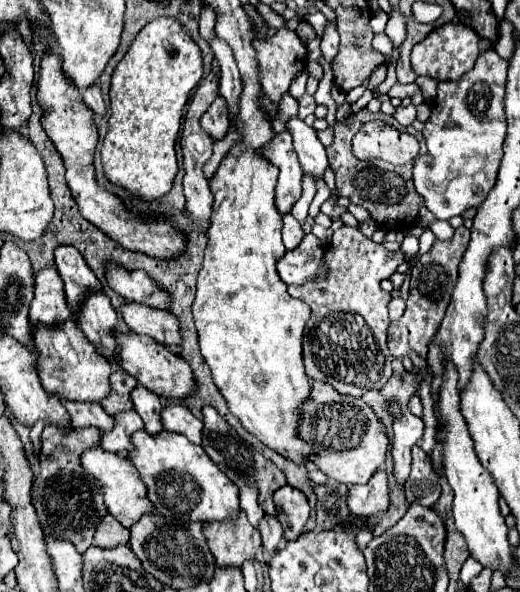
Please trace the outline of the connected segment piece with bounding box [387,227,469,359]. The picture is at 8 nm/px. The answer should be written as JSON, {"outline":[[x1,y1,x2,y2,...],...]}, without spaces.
{"outline":[[459,227,455,229,453,239,449,241,435,241,433,247,419,257,417,265,413,267,411,277,411,289,413,293,407,299,407,309,399,321,391,321,387,329,387,345,393,357,401,359,403,355,409,355,409,351,419,353,421,357,427,355,429,343,433,335,437,333,437,327,447,311,453,287,457,283,457,265,465,253,465,247,469,243,469,229]]}

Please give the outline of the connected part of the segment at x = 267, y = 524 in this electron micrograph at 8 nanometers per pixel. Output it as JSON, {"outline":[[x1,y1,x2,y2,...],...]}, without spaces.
{"outline":[[265,515,259,521,259,531,261,531,261,539,263,539,263,549,269,551,269,553,275,553,281,545,281,539,283,539,281,523,275,517]]}

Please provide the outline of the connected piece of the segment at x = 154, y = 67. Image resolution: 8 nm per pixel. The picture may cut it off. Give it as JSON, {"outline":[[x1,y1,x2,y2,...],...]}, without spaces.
{"outline":[[157,17,143,27,111,79,111,117,101,149,107,181,137,195,145,203,161,199,171,191,177,175,175,139,187,99,201,77,201,51,177,19]]}

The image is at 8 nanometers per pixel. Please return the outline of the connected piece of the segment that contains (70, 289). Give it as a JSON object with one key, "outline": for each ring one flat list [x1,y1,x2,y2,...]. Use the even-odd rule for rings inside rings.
{"outline":[[69,245,57,247,55,267,63,279,65,295,71,311,79,309,79,303,85,299,85,295,89,295,91,291,101,291,99,279,89,269,85,259,81,259,81,253,75,247]]}

